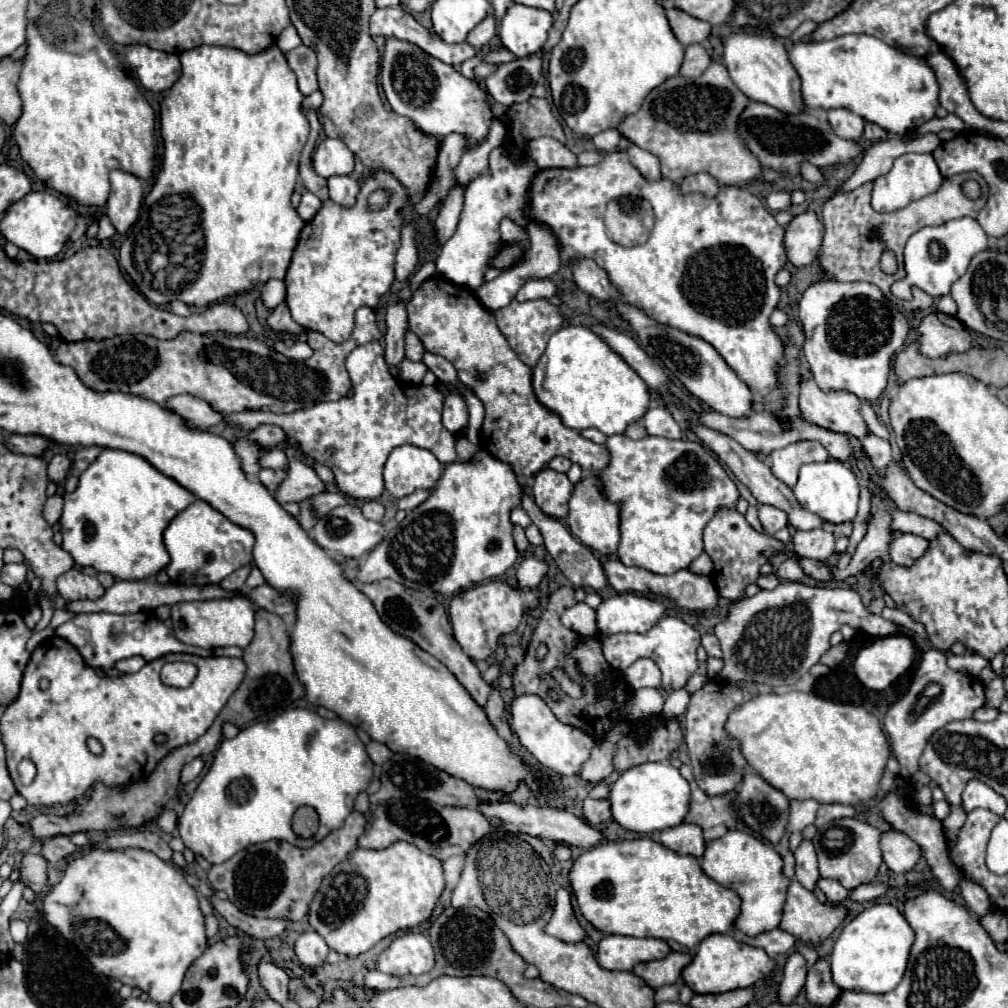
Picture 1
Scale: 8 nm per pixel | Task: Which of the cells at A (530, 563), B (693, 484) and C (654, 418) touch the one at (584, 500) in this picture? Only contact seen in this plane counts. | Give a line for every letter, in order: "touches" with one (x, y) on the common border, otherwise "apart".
A: apart
B: touches (618, 512)
C: apart

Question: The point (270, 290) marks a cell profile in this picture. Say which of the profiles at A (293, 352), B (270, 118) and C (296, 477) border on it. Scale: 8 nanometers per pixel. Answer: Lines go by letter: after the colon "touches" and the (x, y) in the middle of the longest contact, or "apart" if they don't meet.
A: apart
B: touches (272, 278)
C: apart

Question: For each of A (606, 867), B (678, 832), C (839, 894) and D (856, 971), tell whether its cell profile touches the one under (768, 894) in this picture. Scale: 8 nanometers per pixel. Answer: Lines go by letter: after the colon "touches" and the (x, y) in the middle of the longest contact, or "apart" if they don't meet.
A: touches (723, 886)
B: touches (704, 848)
C: apart
D: apart

